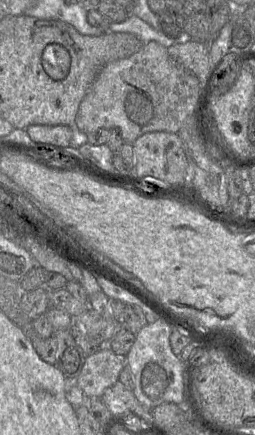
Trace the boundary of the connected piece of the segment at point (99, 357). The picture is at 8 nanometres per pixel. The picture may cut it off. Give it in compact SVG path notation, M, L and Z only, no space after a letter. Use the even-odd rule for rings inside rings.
M101 347L86 357L77 386L89 397L101 397L104 391L114 385L126 365L125 357L116 355L109 347Z

